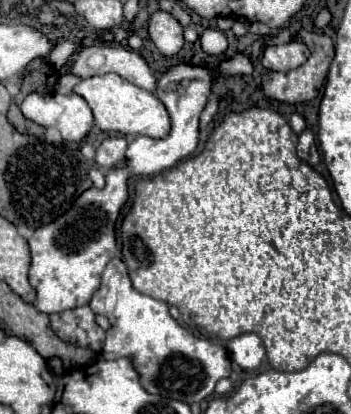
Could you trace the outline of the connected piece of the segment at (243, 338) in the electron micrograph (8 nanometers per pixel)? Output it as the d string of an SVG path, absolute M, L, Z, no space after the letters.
M240 334L228 342L230 358L244 370L254 370L264 360L264 344L258 334Z

